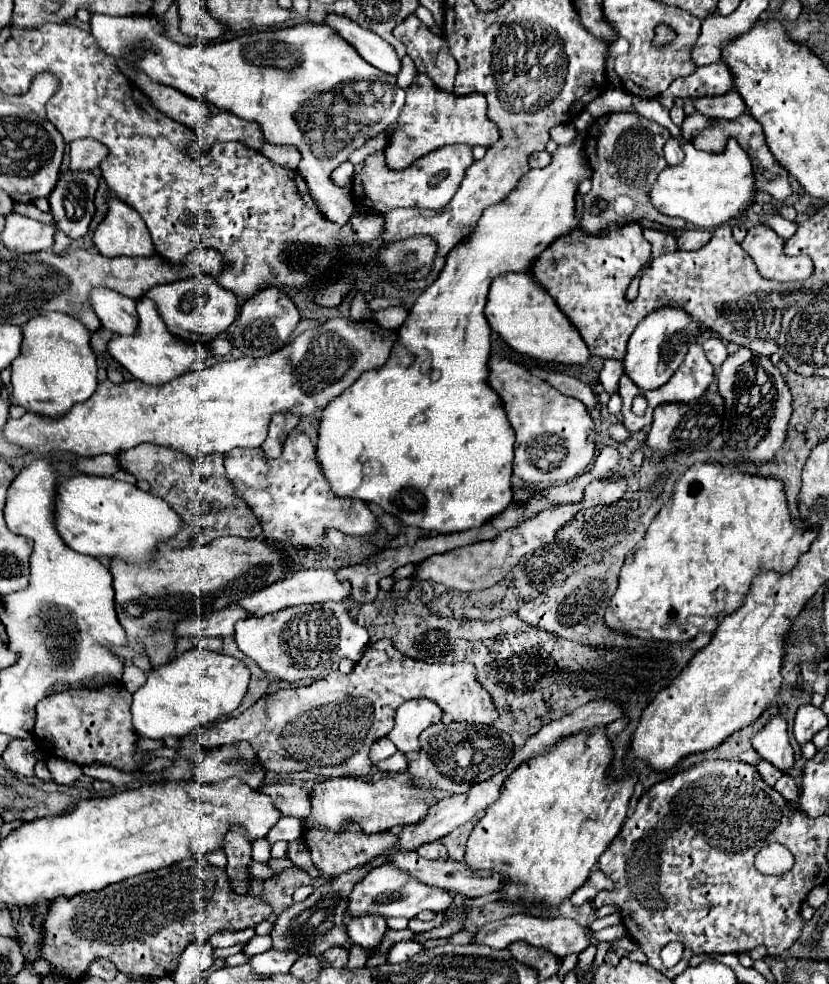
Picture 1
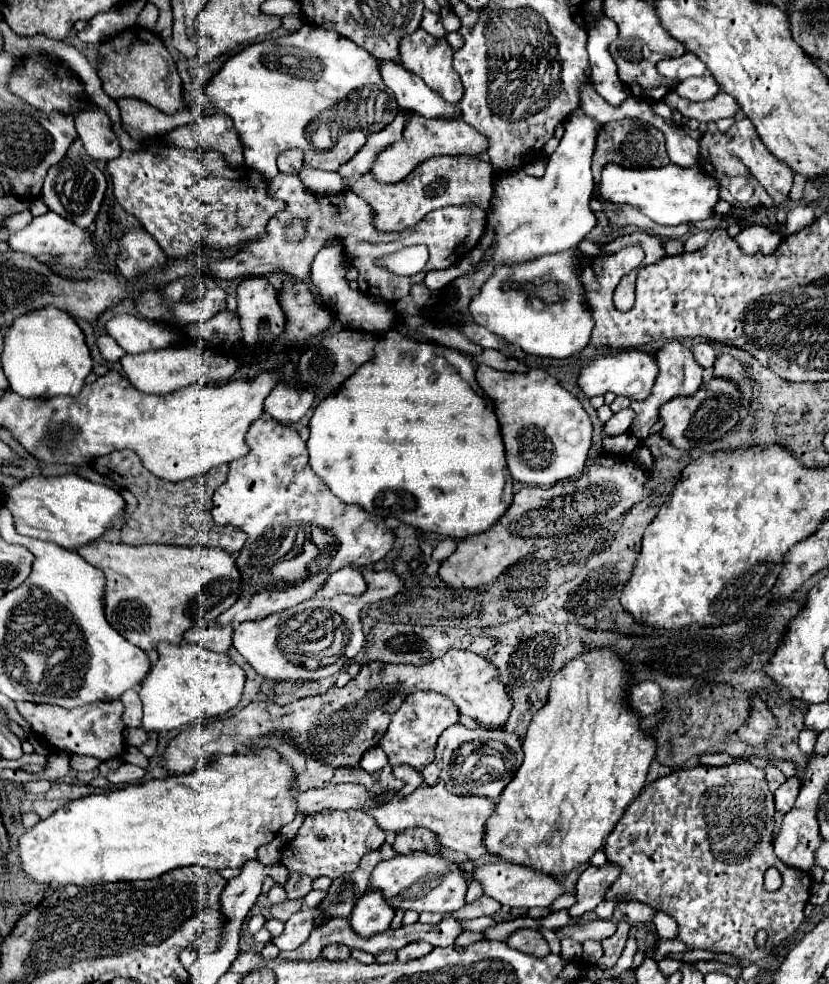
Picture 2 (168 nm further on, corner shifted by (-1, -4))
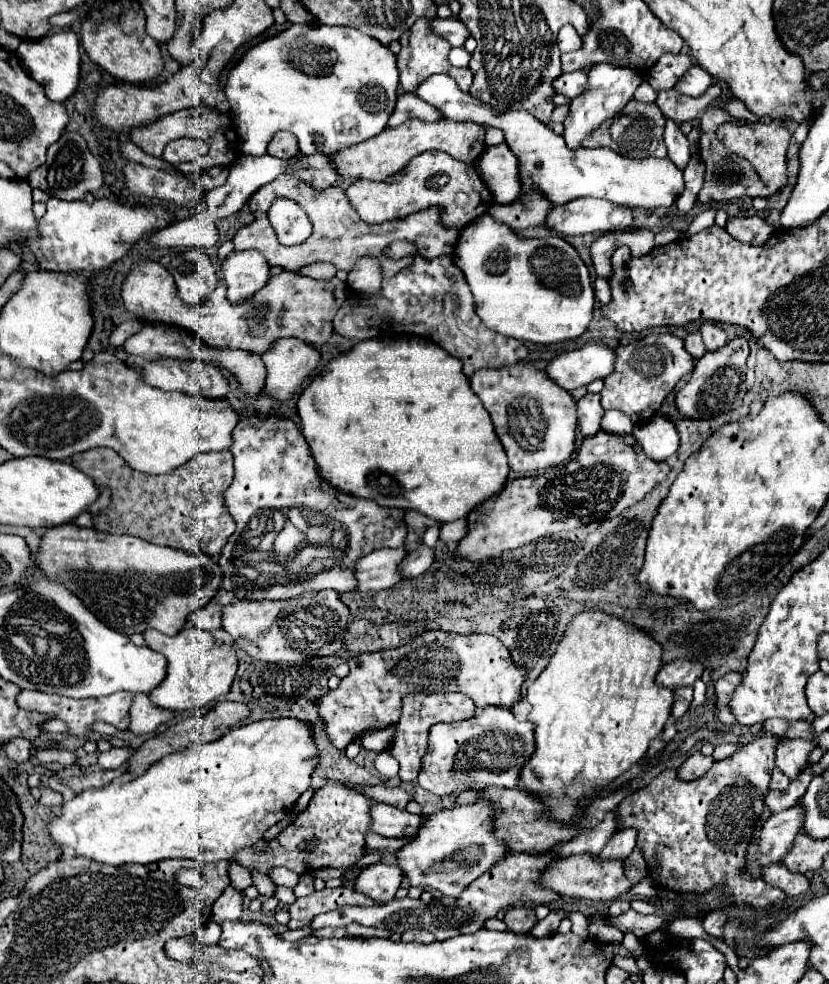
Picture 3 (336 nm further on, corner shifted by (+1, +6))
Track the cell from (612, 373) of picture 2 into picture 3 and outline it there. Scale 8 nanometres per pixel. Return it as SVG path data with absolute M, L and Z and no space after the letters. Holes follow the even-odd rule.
M589 343L581 349L559 353L553 357L545 373L551 381L555 381L565 391L585 387L595 379L605 379L611 373L615 355L609 347Z

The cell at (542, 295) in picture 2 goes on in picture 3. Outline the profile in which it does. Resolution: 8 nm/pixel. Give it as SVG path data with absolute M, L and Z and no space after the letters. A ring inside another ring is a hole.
M481 215L459 231L453 259L471 287L475 313L489 329L501 335L531 343L559 343L583 335L589 321L593 319L595 293L591 287L589 271L579 259L577 251L557 235L543 239L519 237L505 223L499 223L489 215Z

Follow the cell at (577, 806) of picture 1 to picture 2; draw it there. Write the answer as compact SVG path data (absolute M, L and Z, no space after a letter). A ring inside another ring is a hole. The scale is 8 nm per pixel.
M605 649L605 651L589 651L569 663L565 663L565 667L557 673L551 689L549 689L549 699L545 703L543 709L539 709L523 737L523 763L517 771L517 775L513 777L513 781L503 789L501 797L499 797L499 803L495 807L495 813L489 817L489 821L485 823L485 849L509 863L517 863L517 865L525 865L525 867L531 867L531 869L537 869L537 871L543 871L551 877L563 877L567 873L571 873L573 869L579 869L579 865L587 865L591 861L591 857L595 855L595 851L603 849L603 843L605 843L605 837L615 829L615 825L619 823L619 819L625 815L629 803L643 791L645 787L645 779L647 779L647 769L649 765L653 763L655 759L655 741L647 735L643 735L639 731L639 717L623 705L625 701L625 691L629 687L629 677L623 673L623 667L621 667L621 659Z

